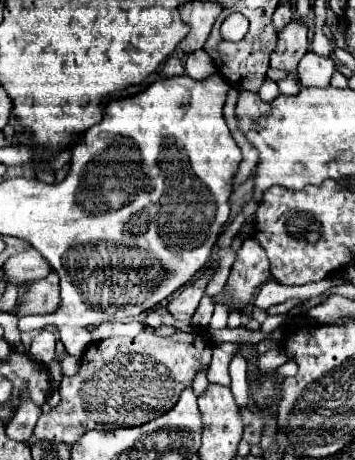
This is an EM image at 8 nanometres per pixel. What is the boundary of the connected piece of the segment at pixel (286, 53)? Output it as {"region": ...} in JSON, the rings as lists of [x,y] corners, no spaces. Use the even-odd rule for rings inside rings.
{"region":[[[292,21],[278,33],[278,45],[270,55],[270,67],[290,71],[298,65],[300,57],[308,51],[308,39],[306,39],[306,23],[304,21]]]}

